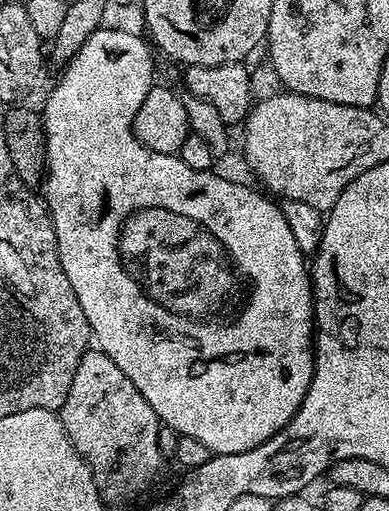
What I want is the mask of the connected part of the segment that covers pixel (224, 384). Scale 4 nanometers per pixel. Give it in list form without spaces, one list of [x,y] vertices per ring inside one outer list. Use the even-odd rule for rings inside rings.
[[[107,29],[95,30],[93,36],[89,36],[89,40],[85,40],[85,44],[81,44],[79,49],[67,59],[62,67],[62,70],[64,69],[63,75],[56,80],[55,87],[48,92],[47,103],[41,106],[43,131],[47,137],[47,173],[41,183],[41,194],[47,203],[47,212],[51,216],[51,223],[57,236],[61,268],[65,272],[65,276],[69,276],[69,284],[73,284],[73,292],[77,292],[77,300],[85,312],[98,349],[104,350],[109,356],[109,360],[113,360],[113,364],[117,364],[117,368],[121,368],[121,372],[125,372],[125,376],[129,376],[129,380],[133,380],[133,384],[141,392],[141,396],[145,396],[145,400],[149,400],[149,408],[153,408],[153,412],[162,425],[173,428],[182,437],[201,440],[201,444],[205,444],[205,448],[209,448],[212,455],[249,452],[249,448],[257,448],[257,444],[265,444],[265,440],[269,440],[277,432],[281,432],[281,428],[285,428],[289,424],[289,420],[293,420],[297,408],[301,408],[301,400],[305,400],[305,392],[309,388],[311,377],[315,371],[315,348],[313,345],[315,301],[311,291],[311,272],[308,259],[301,252],[301,248],[297,248],[297,240],[293,240],[293,228],[289,228],[288,222],[285,221],[282,205],[278,201],[272,200],[266,193],[263,193],[264,195],[258,194],[253,187],[246,186],[243,182],[234,182],[231,178],[222,178],[221,175],[215,174],[216,172],[211,170],[189,168],[189,164],[182,162],[176,155],[153,152],[153,148],[145,148],[145,144],[141,144],[141,140],[137,140],[137,136],[133,132],[133,120],[137,116],[137,108],[141,108],[141,100],[145,100],[145,96],[149,96],[151,87],[156,85],[157,82],[155,62],[151,59],[153,50],[146,41],[143,43],[137,35],[130,34],[127,30]]]

